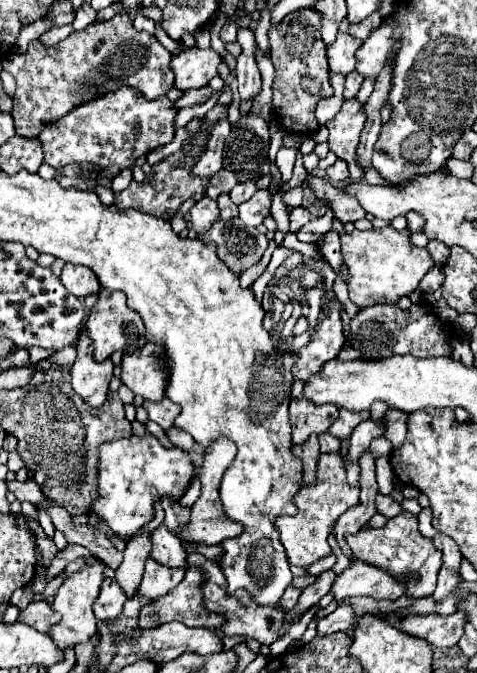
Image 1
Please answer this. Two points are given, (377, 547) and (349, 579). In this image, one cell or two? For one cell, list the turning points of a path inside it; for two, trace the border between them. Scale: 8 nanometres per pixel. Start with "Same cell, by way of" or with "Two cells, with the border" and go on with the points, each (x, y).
Two cells, with the border (352, 557), (360, 559), (377, 569), (386, 571), (395, 579), (401, 581), (401, 583), (404, 583), (406, 594)

